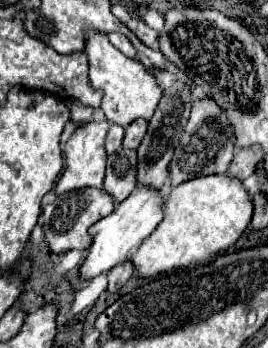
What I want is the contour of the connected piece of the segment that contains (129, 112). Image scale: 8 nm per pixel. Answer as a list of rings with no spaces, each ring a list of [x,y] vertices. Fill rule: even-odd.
[[[88,31],[86,39],[86,55],[88,55],[88,75],[94,83],[94,89],[102,89],[102,111],[112,123],[118,123],[122,127],[130,125],[134,119],[152,119],[156,105],[162,99],[164,89],[158,85],[154,73],[144,67],[138,59],[128,59],[124,53],[120,53],[114,45],[110,45],[108,37],[102,33]]]

